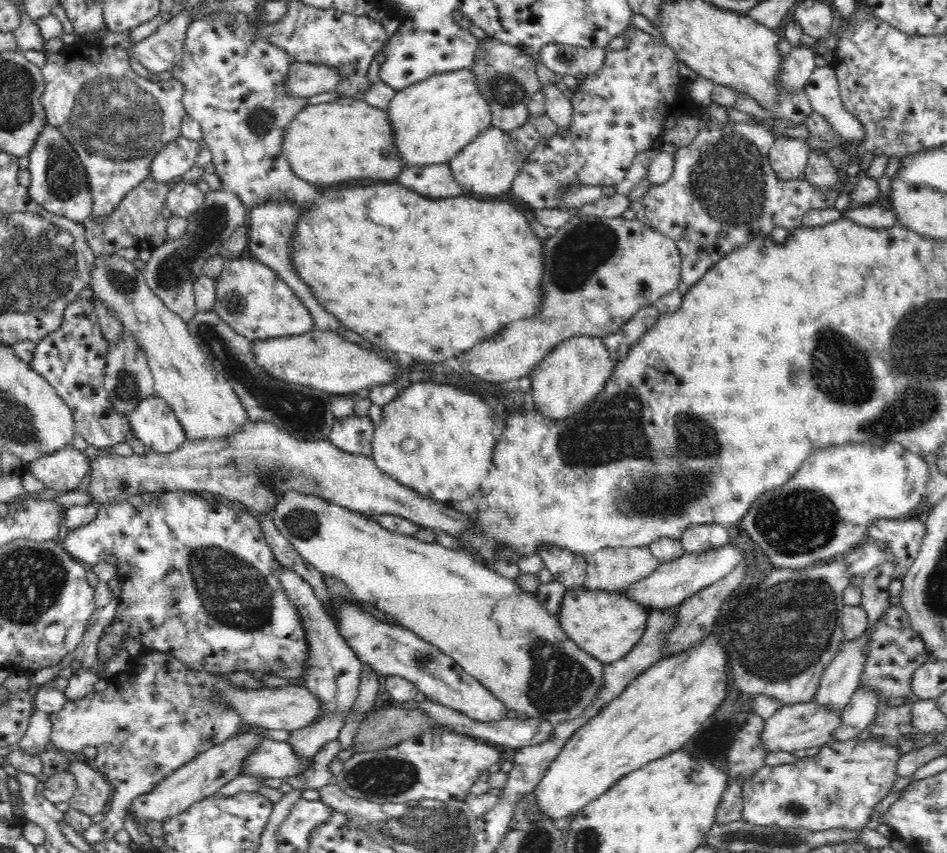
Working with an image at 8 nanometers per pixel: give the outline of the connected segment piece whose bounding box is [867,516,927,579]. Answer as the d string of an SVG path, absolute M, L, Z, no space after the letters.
M910 516L900 520L875 521L868 526L867 533L891 553L895 564L895 578L901 579L914 564L926 531L924 519Z

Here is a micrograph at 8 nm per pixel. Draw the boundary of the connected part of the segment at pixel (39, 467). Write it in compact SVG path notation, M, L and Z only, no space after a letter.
M73 446L33 460L27 466L28 472L31 472L46 490L53 490L56 494L79 491L82 480L91 468L86 452L82 453Z

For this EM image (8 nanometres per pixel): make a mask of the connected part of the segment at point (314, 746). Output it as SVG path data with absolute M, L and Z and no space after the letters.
M284 567L281 568L280 580L289 601L296 605L300 613L306 633L306 642L309 643L308 660L302 666L305 670L304 686L320 699L321 706L325 710L325 715L322 715L312 726L292 731L289 743L298 756L314 758L316 752L326 742L338 738L338 734L344 726L344 720L346 720L346 712L354 706L354 701L358 696L363 662L354 654L346 639L340 635L335 620L308 582L298 576L296 572L286 570Z

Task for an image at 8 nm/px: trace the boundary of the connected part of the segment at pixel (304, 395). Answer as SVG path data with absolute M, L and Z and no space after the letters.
M198 311L195 317L187 322L187 326L213 369L233 387L236 395L240 397L241 404L250 416L250 421L272 423L278 429L310 442L329 438L337 422L332 409L334 396L322 390L269 377L255 363L252 342L224 323L214 311Z

